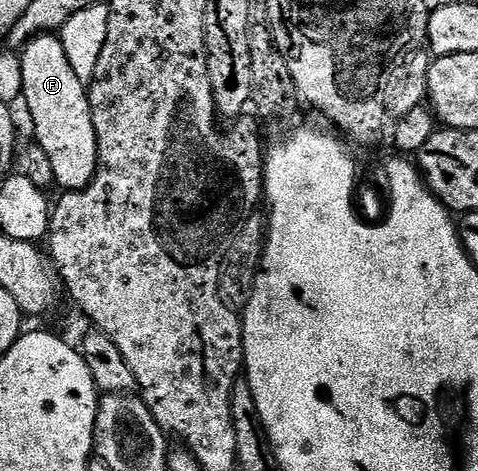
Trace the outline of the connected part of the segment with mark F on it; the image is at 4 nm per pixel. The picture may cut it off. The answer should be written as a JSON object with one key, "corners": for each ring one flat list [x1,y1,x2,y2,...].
{"corners":[[56,35,36,36,25,45,20,56,19,92,29,107,36,143,43,146,43,154,47,154,47,162,55,170,55,181,62,184,62,189,85,188,93,183,97,167,97,139,87,84,71,70,67,53]]}

